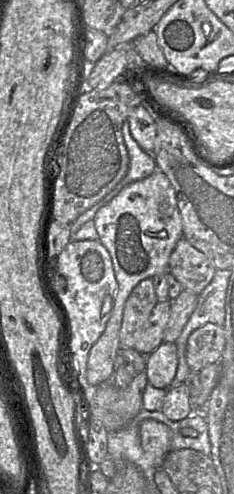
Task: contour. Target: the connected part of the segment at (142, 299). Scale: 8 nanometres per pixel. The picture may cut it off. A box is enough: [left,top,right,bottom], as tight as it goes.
[119,278,158,349]

